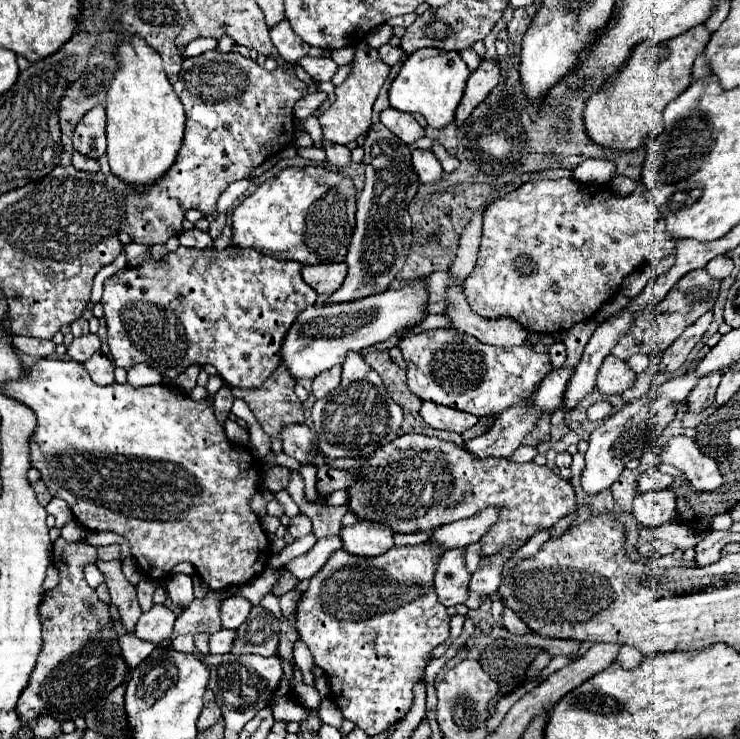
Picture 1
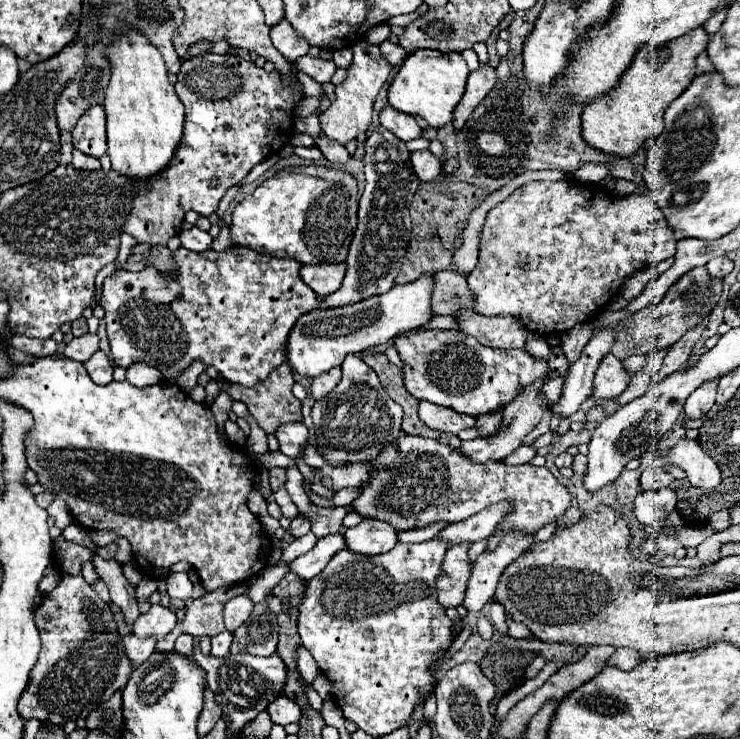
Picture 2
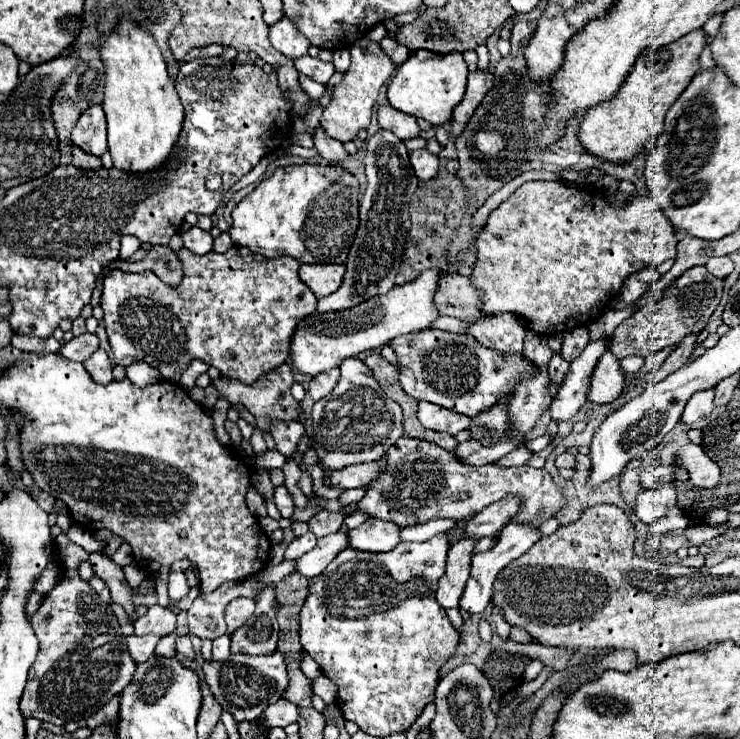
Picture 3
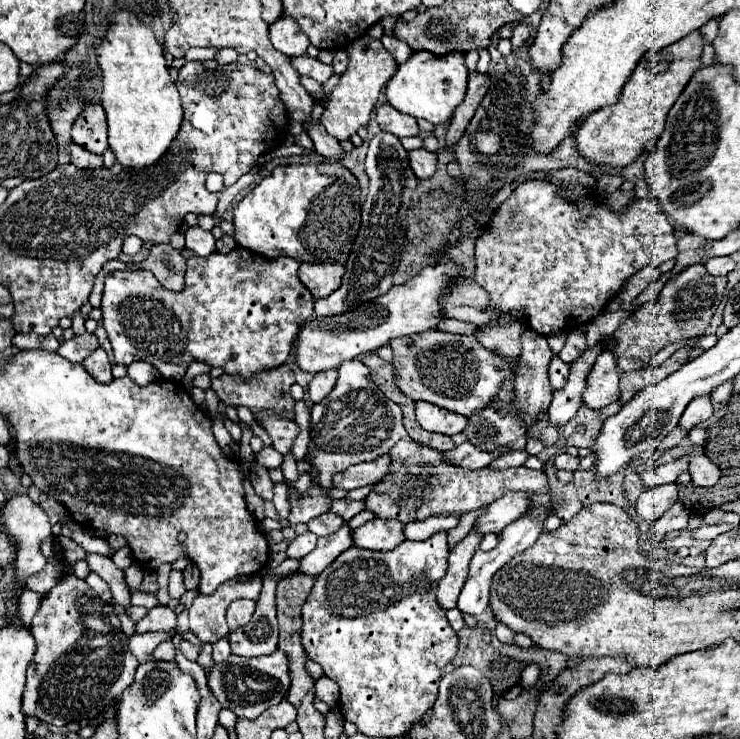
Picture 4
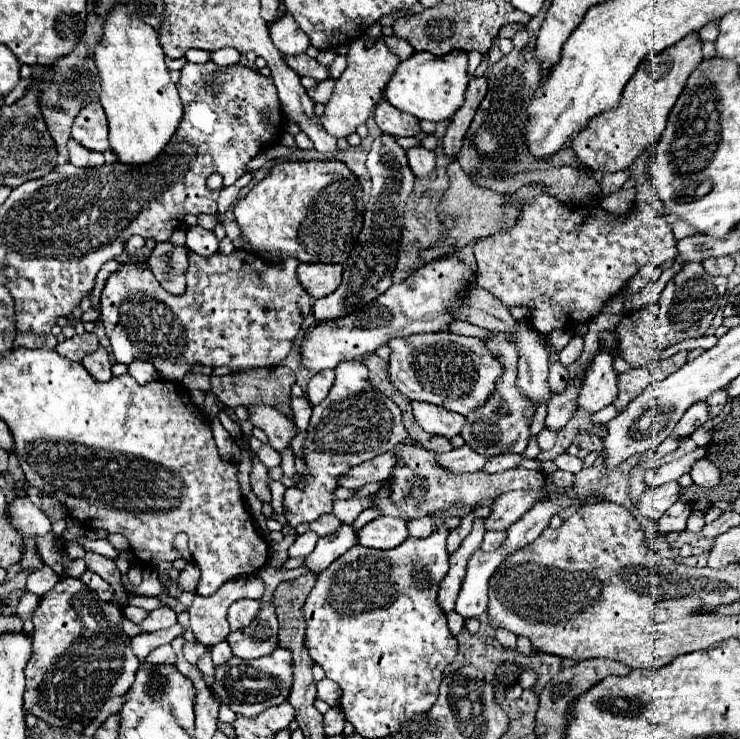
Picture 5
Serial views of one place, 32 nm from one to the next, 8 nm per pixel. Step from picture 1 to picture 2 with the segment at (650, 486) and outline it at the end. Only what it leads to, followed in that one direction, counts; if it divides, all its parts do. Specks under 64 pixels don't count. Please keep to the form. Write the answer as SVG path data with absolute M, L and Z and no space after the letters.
M646 468L640 476L640 486L642 490L656 490L668 486L670 478L672 476L666 472L666 468Z

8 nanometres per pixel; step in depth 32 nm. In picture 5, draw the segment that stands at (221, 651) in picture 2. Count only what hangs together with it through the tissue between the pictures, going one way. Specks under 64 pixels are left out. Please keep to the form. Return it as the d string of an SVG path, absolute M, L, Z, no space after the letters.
M226 640L220 642L220 644L216 644L216 646L212 646L212 662L214 662L214 666L226 664L230 658L232 658L232 652L230 652Z

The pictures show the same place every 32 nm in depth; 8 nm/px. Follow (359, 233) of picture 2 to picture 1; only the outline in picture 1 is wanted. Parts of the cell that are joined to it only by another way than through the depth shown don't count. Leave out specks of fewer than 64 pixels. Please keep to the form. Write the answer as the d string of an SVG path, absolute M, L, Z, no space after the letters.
M376 124L366 134L362 162L366 164L366 184L358 198L356 230L346 256L348 274L340 290L328 296L326 304L344 304L386 292L390 282L402 270L412 242L408 204L416 196L420 180L410 162L410 148L388 128L384 128L384 124Z

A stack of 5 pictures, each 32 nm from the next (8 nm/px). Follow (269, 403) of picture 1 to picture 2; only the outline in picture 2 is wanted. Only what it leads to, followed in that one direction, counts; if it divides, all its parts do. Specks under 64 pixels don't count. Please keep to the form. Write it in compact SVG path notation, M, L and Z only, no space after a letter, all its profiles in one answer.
M286 362L280 368L276 368L274 372L270 372L268 380L264 380L264 382L252 386L252 388L246 388L246 386L240 386L240 384L230 384L228 380L222 380L222 378L218 378L218 384L220 384L220 390L224 390L232 400L240 400L240 402L244 402L248 406L248 412L256 418L258 426L266 434L274 434L280 424L300 422L302 420L302 404L292 394L294 374L292 374L292 368Z

